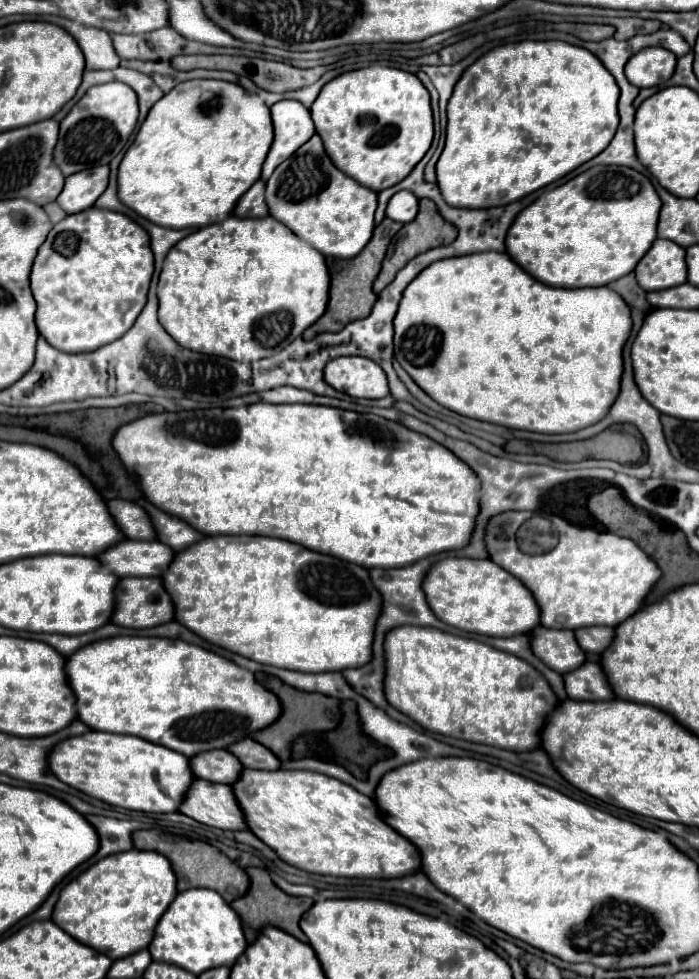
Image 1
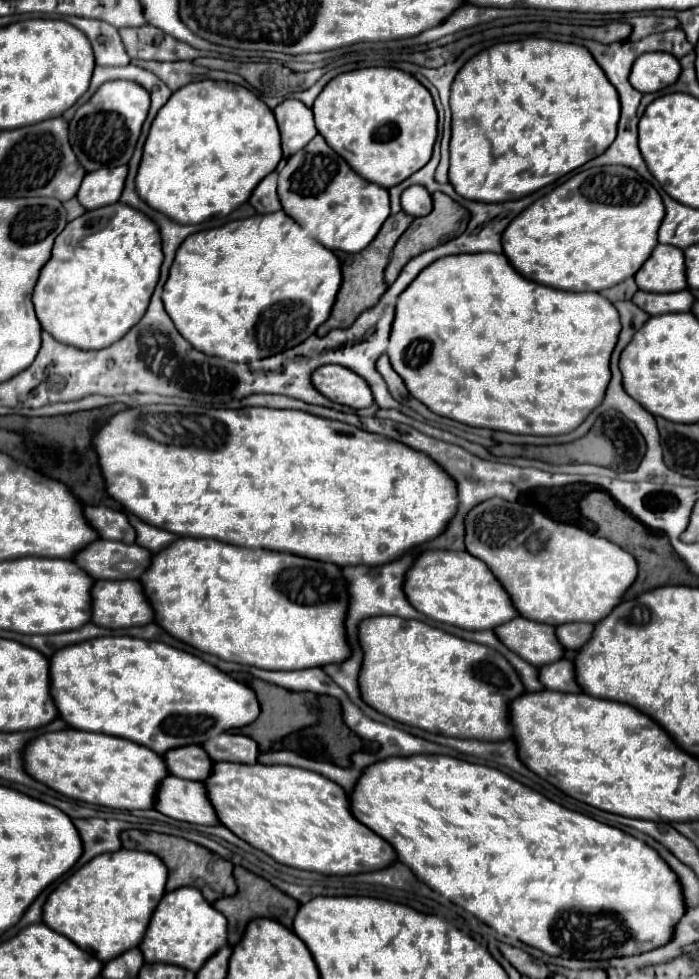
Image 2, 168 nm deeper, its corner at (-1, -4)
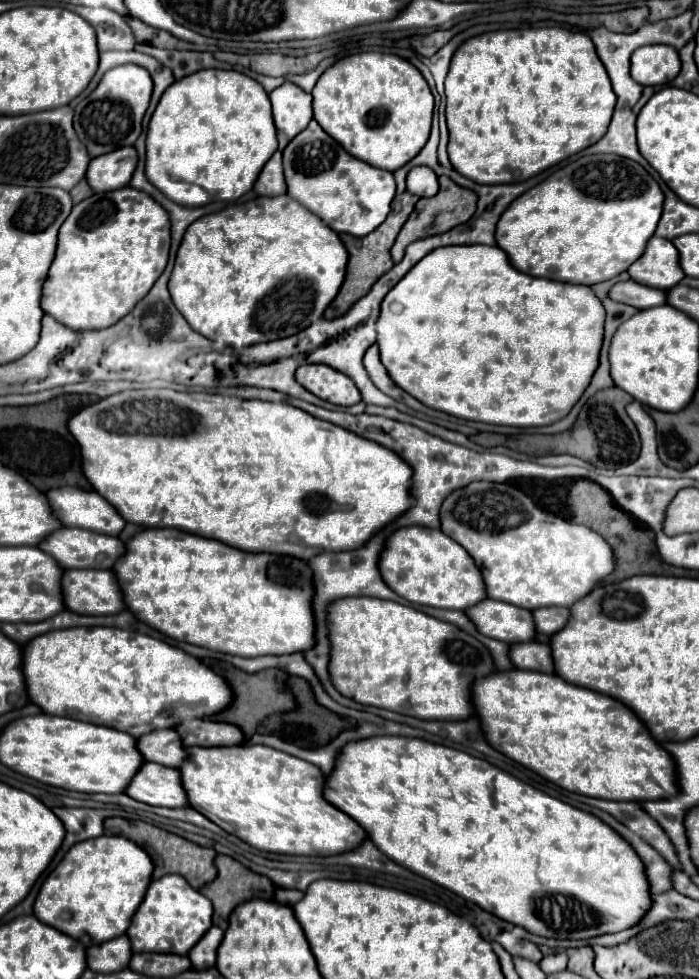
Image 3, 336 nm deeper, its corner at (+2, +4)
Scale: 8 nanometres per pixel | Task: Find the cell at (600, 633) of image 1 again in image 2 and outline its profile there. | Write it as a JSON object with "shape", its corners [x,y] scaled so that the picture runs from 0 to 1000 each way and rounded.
{"shape":[[[810,636],[810,640],[795,640],[798,655],[807,657],[807,661],[815,665],[830,663],[844,653],[847,642],[847,636]]]}

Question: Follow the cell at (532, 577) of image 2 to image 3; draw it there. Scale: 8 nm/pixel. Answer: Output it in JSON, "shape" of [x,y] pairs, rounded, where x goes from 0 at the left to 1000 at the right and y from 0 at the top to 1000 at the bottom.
{"shape":[[[680,491],[657,502],[648,502],[631,518],[631,542],[662,557],[680,571],[691,585],[700,612],[722,614],[757,624],[774,620],[817,620],[834,612],[834,608],[845,606],[851,598],[880,581],[877,561],[857,544],[837,536],[774,522],[760,508],[728,493]]]}

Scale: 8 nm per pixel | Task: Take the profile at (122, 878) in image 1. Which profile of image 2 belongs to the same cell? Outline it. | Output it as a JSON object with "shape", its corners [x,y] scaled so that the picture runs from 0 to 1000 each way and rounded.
{"shape":[[[169,867],[163,871],[137,873],[120,886],[86,900],[69,914],[60,928],[60,941],[152,984],[200,965],[215,937],[237,910],[237,896],[237,884],[220,871]]]}

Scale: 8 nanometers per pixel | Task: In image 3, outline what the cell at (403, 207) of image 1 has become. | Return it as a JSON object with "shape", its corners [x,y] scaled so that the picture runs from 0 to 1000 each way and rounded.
{"shape":[[[594,171],[582,179],[582,195],[597,201],[619,201],[628,193],[625,179],[614,171]]]}

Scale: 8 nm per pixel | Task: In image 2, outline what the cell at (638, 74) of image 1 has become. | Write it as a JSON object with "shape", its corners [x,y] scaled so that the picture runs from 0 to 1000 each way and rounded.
{"shape":[[[921,54],[907,62],[901,85],[916,95],[938,95],[967,85],[973,62],[959,54]]]}

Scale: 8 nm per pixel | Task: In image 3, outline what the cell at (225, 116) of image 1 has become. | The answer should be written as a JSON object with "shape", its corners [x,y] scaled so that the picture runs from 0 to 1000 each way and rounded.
{"shape":[[[290,70],[250,83],[233,95],[213,124],[207,179],[236,201],[262,211],[288,211],[308,205],[330,207],[362,191],[371,175],[393,154],[396,138],[379,91],[342,73]]]}

